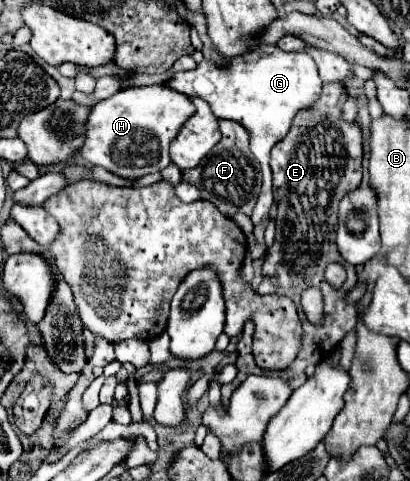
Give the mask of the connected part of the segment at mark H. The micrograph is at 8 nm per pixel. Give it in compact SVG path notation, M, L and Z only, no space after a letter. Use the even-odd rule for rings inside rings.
M166 84L120 90L92 106L88 116L88 134L80 154L90 164L104 166L106 170L130 180L160 172L172 162L170 142L194 112L196 106L188 96Z

